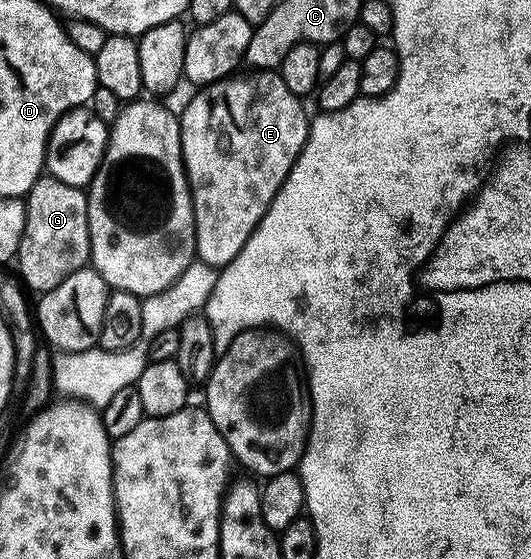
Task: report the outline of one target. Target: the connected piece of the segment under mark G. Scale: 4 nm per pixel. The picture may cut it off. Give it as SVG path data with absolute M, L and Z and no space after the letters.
M41 175L26 194L24 234L20 240L18 277L29 290L49 293L62 279L85 268L90 261L88 195L81 186L62 183L51 175Z

